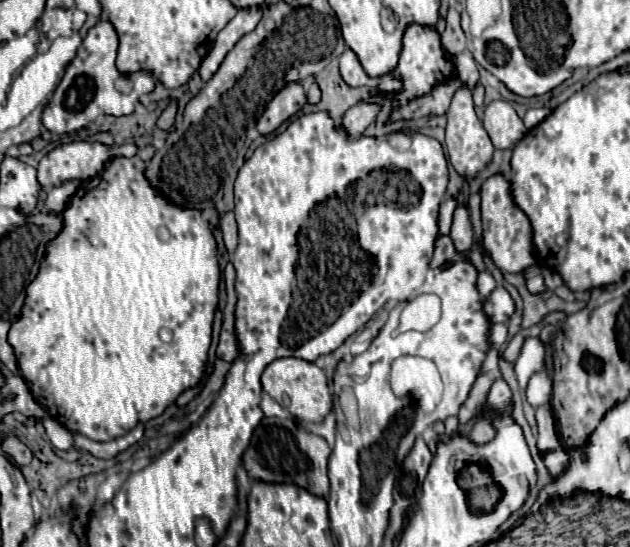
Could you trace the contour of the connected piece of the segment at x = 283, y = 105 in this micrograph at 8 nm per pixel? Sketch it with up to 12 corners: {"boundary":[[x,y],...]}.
{"boundary":[[301,83],[275,95],[257,131],[271,135],[307,103]]}

